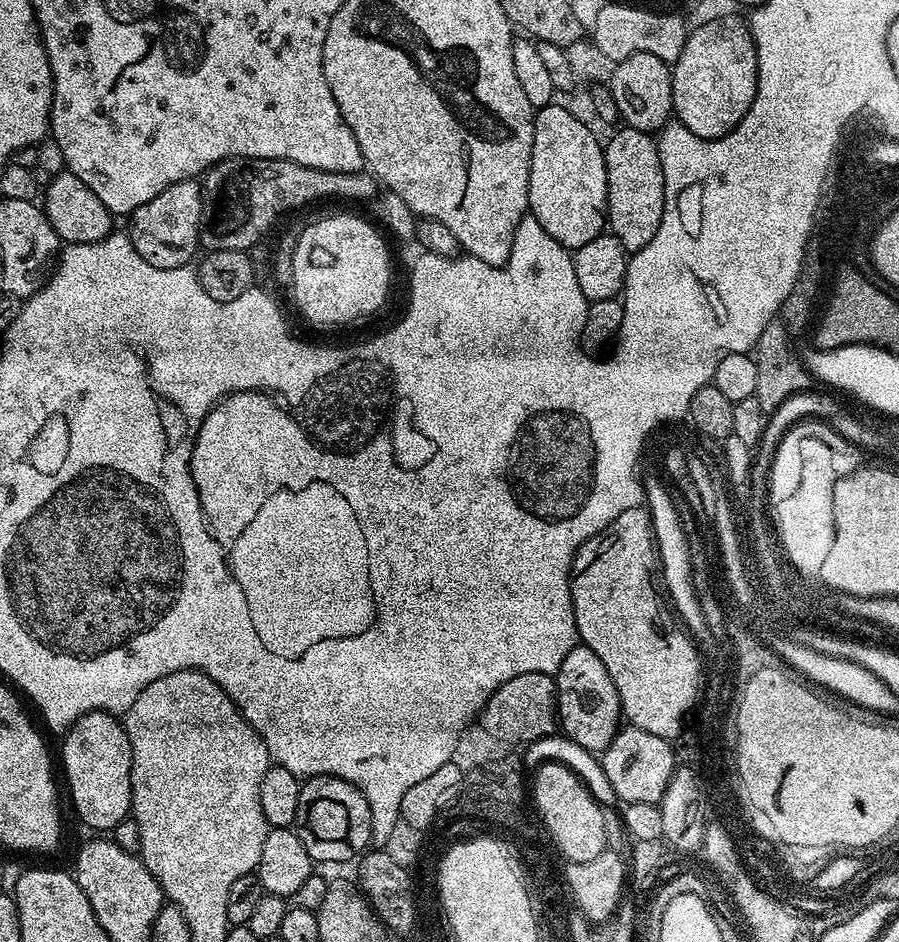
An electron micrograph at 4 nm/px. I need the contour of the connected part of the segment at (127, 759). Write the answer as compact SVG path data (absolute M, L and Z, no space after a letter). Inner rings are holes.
M91 712L75 720L63 733L62 740L60 756L64 759L64 776L81 822L88 828L114 830L118 822L129 819L132 811L132 747L123 723L113 713Z

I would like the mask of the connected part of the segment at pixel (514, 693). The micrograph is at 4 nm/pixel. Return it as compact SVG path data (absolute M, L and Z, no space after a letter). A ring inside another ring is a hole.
M547 672L520 674L504 683L488 699L480 715L480 724L492 736L511 746L526 746L555 733L558 726L555 677Z

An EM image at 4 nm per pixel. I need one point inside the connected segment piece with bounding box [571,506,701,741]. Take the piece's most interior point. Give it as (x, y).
(620, 613)

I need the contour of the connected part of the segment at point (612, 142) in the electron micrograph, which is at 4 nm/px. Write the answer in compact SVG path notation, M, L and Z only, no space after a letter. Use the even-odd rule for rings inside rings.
M620 126L607 137L603 145L608 183L608 211L606 224L611 235L622 242L629 254L641 252L658 234L664 209L664 175L662 162L656 149L656 140L637 128ZM613 135L613 136L612 136ZM612 136L612 137L611 137Z

